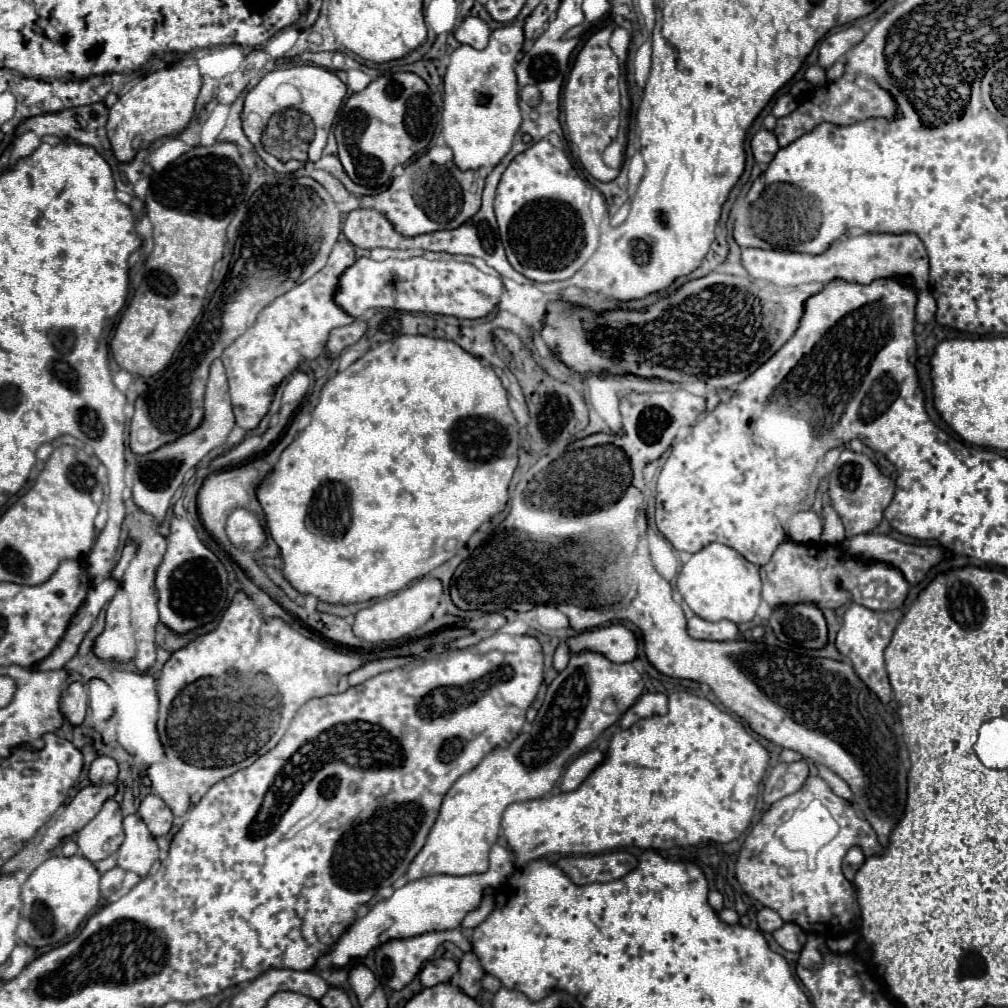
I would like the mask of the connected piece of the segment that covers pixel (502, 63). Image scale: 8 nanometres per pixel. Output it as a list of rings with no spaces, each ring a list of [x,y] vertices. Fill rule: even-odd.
[[[513,22],[509,26],[501,26],[491,32],[489,46],[485,50],[475,50],[471,46],[459,46],[451,54],[451,62],[447,66],[445,78],[443,78],[443,138],[445,144],[453,150],[455,154],[455,164],[459,170],[477,170],[477,168],[487,168],[493,170],[503,156],[511,150],[513,138],[521,126],[521,108],[519,108],[519,86],[517,86],[517,76],[515,76],[515,56],[523,48],[525,40],[525,22]],[[501,46],[507,46],[509,52],[503,54]]]

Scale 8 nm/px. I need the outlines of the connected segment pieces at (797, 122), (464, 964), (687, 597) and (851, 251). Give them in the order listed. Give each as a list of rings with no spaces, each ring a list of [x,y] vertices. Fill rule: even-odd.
[[[845,74],[843,78],[829,82],[827,86],[821,86],[815,92],[811,92],[811,96],[807,100],[803,100],[795,112],[777,120],[777,126],[773,132],[777,134],[779,146],[785,148],[823,122],[831,122],[835,126],[849,126],[855,122],[863,122],[867,118],[893,120],[895,116],[897,116],[897,104],[895,104],[895,98],[891,96],[891,92],[887,92],[875,80],[865,78],[861,74]]]
[[[467,952],[461,962],[459,962],[459,972],[453,980],[453,984],[465,992],[471,998],[477,998],[477,994],[481,992],[481,978],[483,978],[483,968],[477,960],[477,956],[473,952]]]
[[[713,542],[693,554],[691,560],[681,568],[677,590],[687,606],[703,620],[731,620],[735,624],[751,622],[755,616],[755,608],[759,608],[761,602],[759,568],[739,556],[739,552],[735,552],[733,548]]]
[[[861,234],[855,238],[843,238],[835,240],[825,252],[813,256],[803,252],[789,252],[789,250],[761,250],[761,248],[745,248],[741,254],[743,266],[747,272],[757,280],[769,280],[775,286],[799,286],[809,282],[831,282],[831,280],[843,280],[849,284],[871,284],[879,278],[893,278],[897,282],[903,282],[905,278],[913,278],[911,286],[913,290],[921,292],[927,288],[929,280],[929,258],[925,252],[923,242],[915,234],[903,234],[903,236],[891,236],[891,234]]]

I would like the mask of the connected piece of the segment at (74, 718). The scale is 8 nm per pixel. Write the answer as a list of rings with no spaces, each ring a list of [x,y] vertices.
[[[79,682],[69,684],[67,690],[61,696],[61,712],[63,712],[63,716],[67,716],[67,720],[73,726],[79,726],[85,720],[87,706],[89,706],[87,688],[83,684],[79,684]]]

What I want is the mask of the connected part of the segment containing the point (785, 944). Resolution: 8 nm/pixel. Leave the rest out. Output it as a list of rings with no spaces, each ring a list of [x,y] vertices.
[[[783,924],[783,928],[773,932],[773,938],[781,948],[789,952],[801,952],[807,942],[805,932],[797,924]]]

